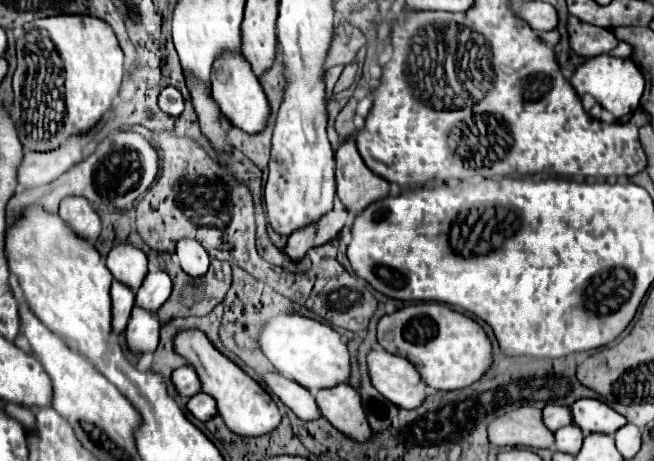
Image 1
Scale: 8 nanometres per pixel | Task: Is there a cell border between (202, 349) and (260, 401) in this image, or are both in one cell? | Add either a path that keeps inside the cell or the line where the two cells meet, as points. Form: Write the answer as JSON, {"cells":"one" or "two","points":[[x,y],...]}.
{"cells":"one","points":[[228,383]]}

